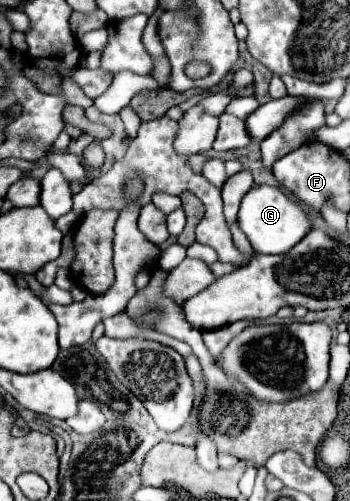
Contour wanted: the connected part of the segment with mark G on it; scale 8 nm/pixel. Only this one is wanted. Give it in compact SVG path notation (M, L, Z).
M256 185L242 199L238 213L238 227L246 233L256 253L278 255L290 251L292 245L296 245L310 231L310 221L306 213L300 209L300 205L290 201L278 187Z

